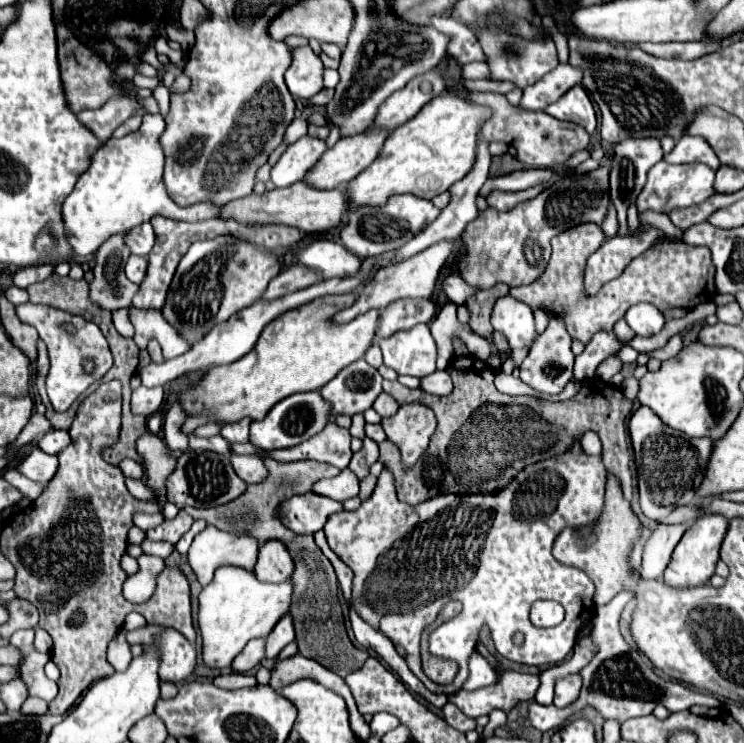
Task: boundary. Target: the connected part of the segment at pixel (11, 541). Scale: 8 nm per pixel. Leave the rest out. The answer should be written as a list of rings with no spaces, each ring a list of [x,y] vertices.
[[[109,381],[109,383],[99,385],[91,395],[87,395],[87,399],[85,399],[85,401],[81,401],[81,405],[79,405],[79,409],[77,409],[77,417],[75,417],[75,421],[73,421],[73,425],[71,425],[71,429],[69,429],[73,451],[71,451],[71,449],[63,449],[63,451],[57,455],[57,457],[59,457],[59,469],[57,469],[55,477],[51,479],[51,483],[47,485],[45,493],[43,493],[37,501],[33,501],[25,511],[15,513],[13,517],[9,517],[9,519],[3,523],[3,533],[1,533],[1,551],[3,551],[3,555],[13,563],[13,567],[17,569],[13,591],[17,593],[17,597],[31,601],[31,603],[39,609],[39,615],[41,615],[41,619],[39,619],[39,627],[41,627],[41,629],[45,629],[45,631],[53,637],[53,655],[51,655],[51,659],[53,659],[53,663],[59,667],[61,677],[57,679],[59,695],[49,703],[49,713],[51,713],[51,715],[65,715],[65,713],[73,707],[73,703],[79,699],[79,695],[81,695],[89,685],[93,685],[95,681],[99,681],[99,679],[103,679],[103,677],[109,677],[109,675],[115,671],[115,669],[109,665],[109,661],[107,661],[105,653],[107,653],[107,645],[109,645],[109,641],[111,641],[111,639],[119,633],[119,629],[123,627],[123,619],[125,619],[125,615],[127,615],[127,613],[131,613],[131,611],[141,611],[141,615],[147,619],[147,623],[173,627],[173,629],[177,629],[179,633],[183,633],[189,641],[193,641],[193,643],[195,643],[195,629],[193,629],[193,623],[191,623],[191,597],[189,597],[189,583],[187,583],[185,575],[183,575],[179,569],[173,569],[173,567],[168,566],[163,569],[157,577],[157,589],[155,589],[153,597],[151,597],[147,603],[136,605],[127,603],[127,601],[125,601],[125,597],[121,595],[121,587],[123,587],[123,583],[125,583],[125,579],[127,579],[127,573],[119,567],[119,561],[121,561],[121,557],[123,557],[123,553],[125,553],[125,547],[127,547],[127,531],[133,527],[133,515],[135,515],[135,513],[139,513],[139,511],[143,511],[143,513],[155,513],[155,511],[159,511],[159,507],[157,507],[155,503],[145,503],[145,501],[135,499],[135,497],[127,491],[127,487],[125,487],[125,475],[121,473],[121,469],[103,461],[103,457],[101,457],[101,449],[117,441],[119,427],[121,427],[121,385],[119,385],[117,381]]]

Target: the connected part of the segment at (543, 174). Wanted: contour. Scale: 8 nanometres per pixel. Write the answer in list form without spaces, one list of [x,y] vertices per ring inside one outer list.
[[[523,169],[523,171],[515,171],[511,175],[503,175],[503,177],[497,177],[497,179],[487,179],[487,183],[481,187],[479,193],[485,197],[493,189],[519,191],[519,189],[527,189],[527,187],[547,183],[551,177],[553,177],[551,169]]]

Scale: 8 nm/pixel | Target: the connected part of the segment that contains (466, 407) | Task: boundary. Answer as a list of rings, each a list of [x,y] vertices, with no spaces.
[[[457,355],[449,363],[447,369],[455,369],[455,389],[447,397],[435,397],[435,395],[423,393],[421,389],[409,389],[409,387],[403,387],[399,381],[383,381],[383,391],[389,393],[391,397],[395,397],[399,405],[423,403],[433,409],[433,413],[439,421],[429,449],[423,453],[423,457],[419,457],[419,461],[411,469],[403,468],[400,452],[395,444],[388,439],[378,444],[379,459],[395,475],[399,501],[409,503],[409,505],[417,505],[417,503],[431,499],[435,495],[441,495],[441,493],[467,493],[469,489],[471,489],[471,493],[493,493],[493,491],[505,487],[525,465],[543,461],[543,459],[553,457],[557,453],[565,453],[573,445],[573,439],[579,439],[589,429],[601,437],[603,463],[607,469],[611,469],[619,477],[621,487],[623,487],[623,495],[627,501],[631,501],[633,473],[629,471],[631,455],[627,449],[625,425],[627,425],[633,405],[631,405],[631,401],[627,401],[623,397],[621,389],[601,383],[597,379],[591,379],[591,383],[587,383],[587,381],[583,383],[583,389],[573,399],[555,403],[555,401],[543,401],[541,397],[527,397],[527,395],[525,397],[511,397],[511,395],[499,393],[493,385],[493,369],[485,361],[479,361],[469,355],[467,357]]]

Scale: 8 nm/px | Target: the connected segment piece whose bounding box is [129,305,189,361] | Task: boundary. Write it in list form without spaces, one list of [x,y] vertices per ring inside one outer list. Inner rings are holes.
[[[129,307],[129,319],[135,327],[135,341],[139,341],[139,345],[145,345],[141,341],[149,341],[151,337],[155,337],[161,347],[163,347],[163,359],[173,359],[177,355],[183,355],[189,345],[183,343],[177,335],[177,331],[171,329],[171,325],[167,321],[163,321],[163,315],[157,309],[137,309],[137,307]]]

